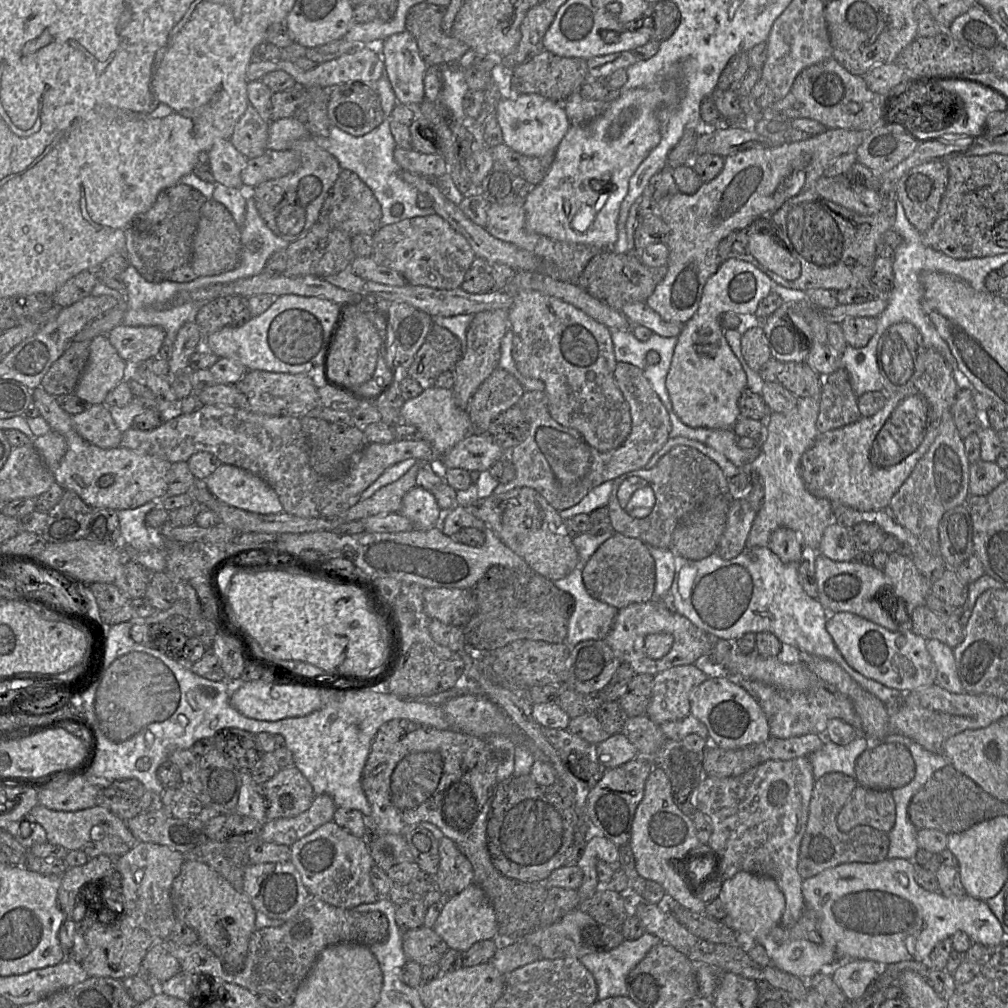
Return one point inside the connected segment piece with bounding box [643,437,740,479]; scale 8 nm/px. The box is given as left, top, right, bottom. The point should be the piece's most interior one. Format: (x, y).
(729, 470)

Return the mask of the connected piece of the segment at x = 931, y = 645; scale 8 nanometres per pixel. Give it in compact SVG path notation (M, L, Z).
M928 639L926 648L936 667L935 684L951 693L965 693L957 674L953 649L936 639Z

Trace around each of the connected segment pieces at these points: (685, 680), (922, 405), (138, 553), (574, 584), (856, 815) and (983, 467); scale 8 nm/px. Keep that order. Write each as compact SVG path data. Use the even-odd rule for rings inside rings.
M707 657L654 675L652 696L645 715L658 725L685 718L691 712L691 694L715 673L716 666Z
M927 348L924 371L911 389L889 395L883 408L873 416L861 417L852 424L818 434L815 443L800 461L801 477L806 489L815 497L830 500L833 505L845 505L859 511L885 510L934 442L943 414L951 410L958 390L951 367L938 352Z
M153 500L135 509L116 510L120 523L121 545L133 552L133 559L151 572L166 570L167 541L159 529L146 524L146 515L161 506Z
M582 566L576 567L566 577L552 581L555 587L567 592L574 598L574 609L569 617L565 644L570 648L585 640L602 640L610 632L618 609L594 599L587 592L582 579Z
M858 785L837 817L840 831L847 833L857 826L870 826L889 833L896 821L896 804L890 791Z
M978 460L970 465L969 490L972 496L984 496L1007 480L1006 471L996 462Z

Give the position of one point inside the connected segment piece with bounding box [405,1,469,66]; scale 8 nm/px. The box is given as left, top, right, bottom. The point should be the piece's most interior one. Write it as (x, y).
(423, 20)

